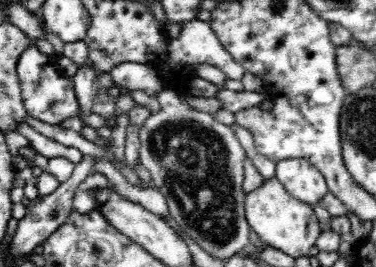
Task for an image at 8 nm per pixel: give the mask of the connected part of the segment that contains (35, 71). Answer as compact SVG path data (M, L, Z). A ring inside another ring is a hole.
M33 44L19 58L16 71L22 101L29 117L39 119L51 127L60 126L66 119L78 117L79 103L77 103L77 95L73 87L73 77L64 76L60 69L56 69L52 57L43 55L41 50Z

